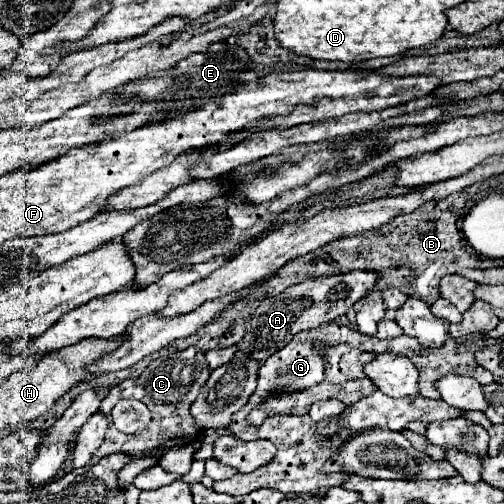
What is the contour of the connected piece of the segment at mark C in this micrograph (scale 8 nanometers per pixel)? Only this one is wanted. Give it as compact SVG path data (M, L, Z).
M190 346L182 352L170 354L168 358L156 358L138 378L124 380L122 384L114 386L108 392L108 396L102 400L100 412L114 406L122 398L136 398L136 400L140 400L148 406L152 420L146 426L146 430L136 432L136 434L124 434L124 432L116 430L114 424L110 424L108 430L106 430L106 438L104 438L102 446L94 452L94 458L90 460L88 466L96 464L100 458L104 458L112 452L126 452L126 454L136 456L136 458L142 458L144 454L152 454L154 458L158 458L168 448L184 446L184 444L190 444L192 440L196 440L200 430L196 428L194 418L190 416L190 406L196 400L196 396L198 396L200 388L204 386L204 382L208 380L208 376L210 376L210 368L204 360L204 352Z

